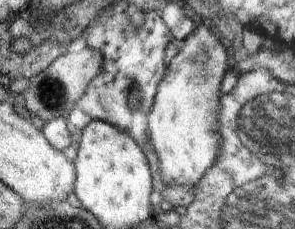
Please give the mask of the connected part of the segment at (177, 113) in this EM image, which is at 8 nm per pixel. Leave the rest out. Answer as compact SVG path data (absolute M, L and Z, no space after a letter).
M198 22L199 26L180 43L177 55L167 66L148 114L150 141L159 159L162 181L168 185L197 185L214 165L222 145L218 133L222 99L220 87L232 59L215 29Z

